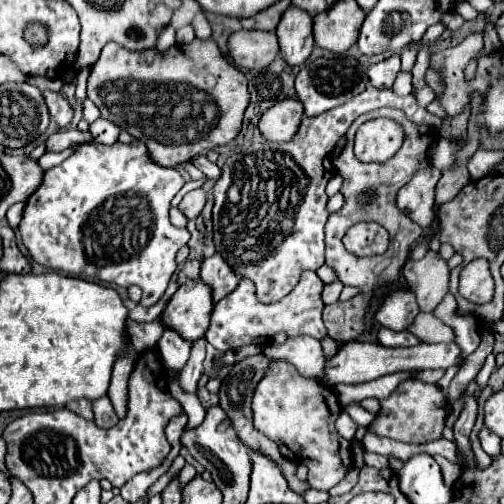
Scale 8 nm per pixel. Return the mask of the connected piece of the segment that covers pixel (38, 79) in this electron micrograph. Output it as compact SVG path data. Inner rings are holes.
M28 76L26 82L28 84L34 84L40 90L56 90L56 92L64 86L62 79L50 79L46 78L46 76Z

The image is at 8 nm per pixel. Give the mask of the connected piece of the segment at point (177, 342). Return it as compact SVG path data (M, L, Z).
M166 326L162 338L158 340L158 350L160 350L162 364L178 370L180 366L186 364L186 360L190 356L190 342L184 340L176 330Z

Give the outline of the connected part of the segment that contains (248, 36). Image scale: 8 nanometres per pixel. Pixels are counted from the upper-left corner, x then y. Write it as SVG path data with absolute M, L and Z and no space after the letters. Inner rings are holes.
M238 30L228 40L228 50L238 68L266 68L278 56L278 40L274 32Z

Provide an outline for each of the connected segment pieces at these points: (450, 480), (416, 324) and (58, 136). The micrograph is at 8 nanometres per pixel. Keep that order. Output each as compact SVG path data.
M434 456L434 460L438 462L438 466L440 466L440 470L442 470L442 478L444 478L444 484L446 486L454 486L454 482L458 480L458 474L460 474L460 466L456 466L456 464L452 464L452 462L448 462L446 458L442 458L442 456Z
M418 314L408 330L414 336L418 336L422 342L428 342L428 344L434 344L434 342L450 344L456 338L454 330L446 326L444 322L430 322L430 314Z
M58 130L54 134L48 136L46 140L46 148L50 152L60 152L64 148L70 148L70 146L80 146L84 142L90 142L92 140L92 134L90 132L80 132L80 130Z

